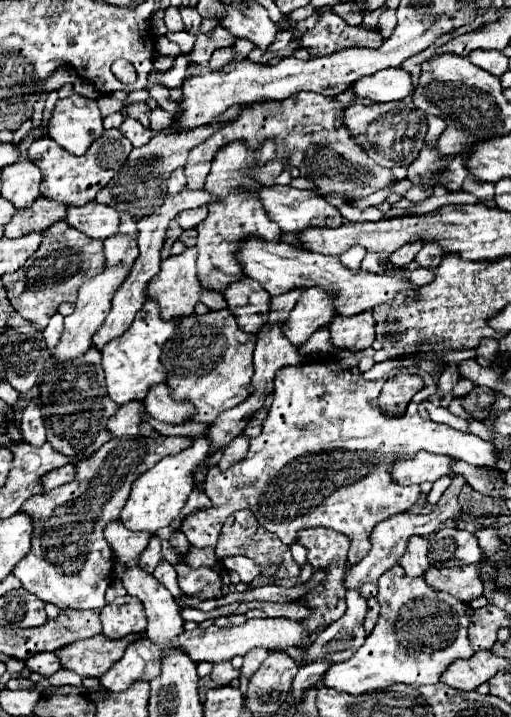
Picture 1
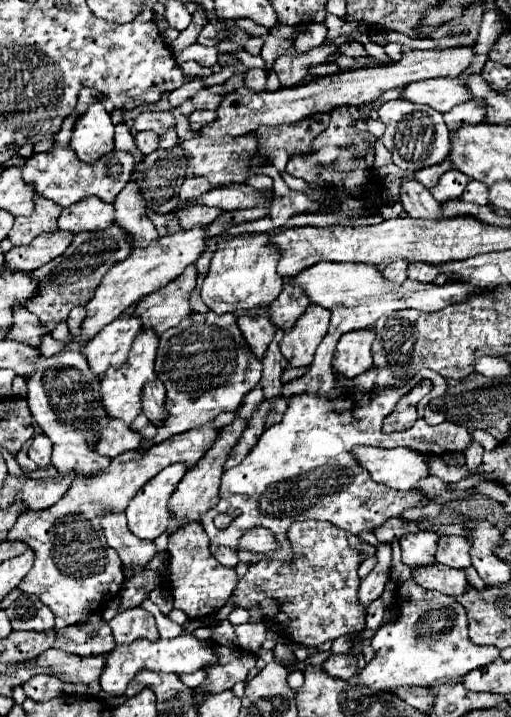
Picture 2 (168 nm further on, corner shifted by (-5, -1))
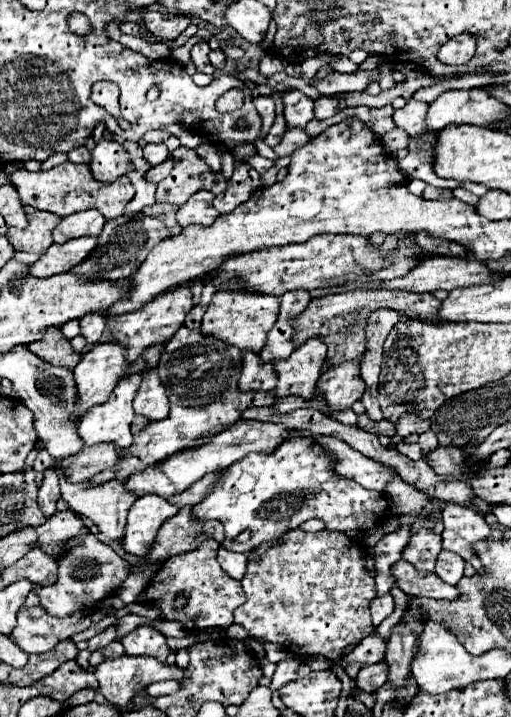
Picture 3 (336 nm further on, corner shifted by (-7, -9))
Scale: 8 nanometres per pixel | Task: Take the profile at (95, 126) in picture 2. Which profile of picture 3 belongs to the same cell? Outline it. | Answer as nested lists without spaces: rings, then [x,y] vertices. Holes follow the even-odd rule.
[[[101,139],[93,149],[91,159],[91,173],[101,183],[113,183],[117,177],[133,171],[133,163],[129,153],[123,149],[123,145]]]

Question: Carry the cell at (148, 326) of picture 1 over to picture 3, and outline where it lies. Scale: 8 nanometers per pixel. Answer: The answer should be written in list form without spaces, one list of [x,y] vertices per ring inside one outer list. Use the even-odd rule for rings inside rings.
[[[135,373],[131,377],[121,379],[117,383],[117,387],[113,389],[113,393],[109,395],[109,401],[105,405],[95,405],[83,417],[83,421],[77,427],[77,433],[79,433],[79,437],[81,437],[81,441],[83,441],[85,447],[97,445],[97,443],[113,443],[119,449],[125,449],[125,447],[131,445],[133,435],[131,435],[129,425],[131,425],[131,421],[135,417],[135,413],[133,413],[133,397],[135,397],[135,393],[137,393],[137,389],[141,385],[141,379],[143,379],[143,373]]]

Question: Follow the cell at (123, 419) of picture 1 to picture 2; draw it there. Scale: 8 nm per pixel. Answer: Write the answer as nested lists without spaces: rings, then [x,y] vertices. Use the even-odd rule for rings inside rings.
[[[111,419],[109,425],[99,433],[97,453],[107,457],[117,457],[127,449],[137,449],[141,445],[139,431],[133,431],[125,421]]]

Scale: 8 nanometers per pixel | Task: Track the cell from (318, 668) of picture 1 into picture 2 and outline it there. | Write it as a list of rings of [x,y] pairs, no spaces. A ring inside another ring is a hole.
[[[345,653],[345,655],[331,655],[327,661],[323,661],[321,665],[323,673],[331,675],[331,677],[337,677],[337,679],[351,679],[357,671],[357,661],[355,657],[351,657],[351,653]]]

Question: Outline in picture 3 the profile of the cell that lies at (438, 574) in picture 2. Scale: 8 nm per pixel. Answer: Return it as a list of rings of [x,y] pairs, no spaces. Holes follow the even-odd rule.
[[[397,561],[393,565],[395,585],[409,597],[431,597],[431,599],[457,599],[457,587],[445,585],[435,573],[421,573],[413,569],[407,561]]]

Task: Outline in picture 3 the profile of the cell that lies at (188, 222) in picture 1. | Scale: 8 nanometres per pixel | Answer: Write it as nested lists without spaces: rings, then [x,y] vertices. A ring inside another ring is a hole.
[[[197,191],[193,197],[189,197],[189,201],[185,205],[179,207],[177,211],[177,223],[181,227],[187,225],[213,225],[215,219],[219,217],[217,209],[213,207],[213,199],[215,195],[211,191]]]

